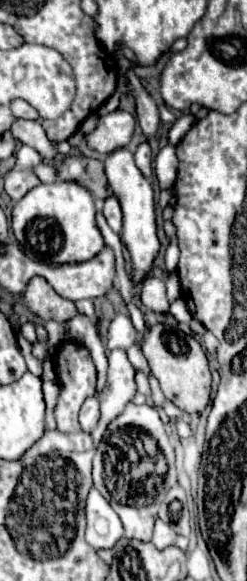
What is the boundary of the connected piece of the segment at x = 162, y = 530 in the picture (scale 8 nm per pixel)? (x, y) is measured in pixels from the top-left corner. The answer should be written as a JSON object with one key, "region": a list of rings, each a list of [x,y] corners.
{"region":[[[156,519],[156,527],[154,527],[154,535],[152,535],[152,543],[158,549],[164,549],[168,545],[172,545],[176,541],[176,533],[170,529],[170,525],[166,525],[162,519]]]}

